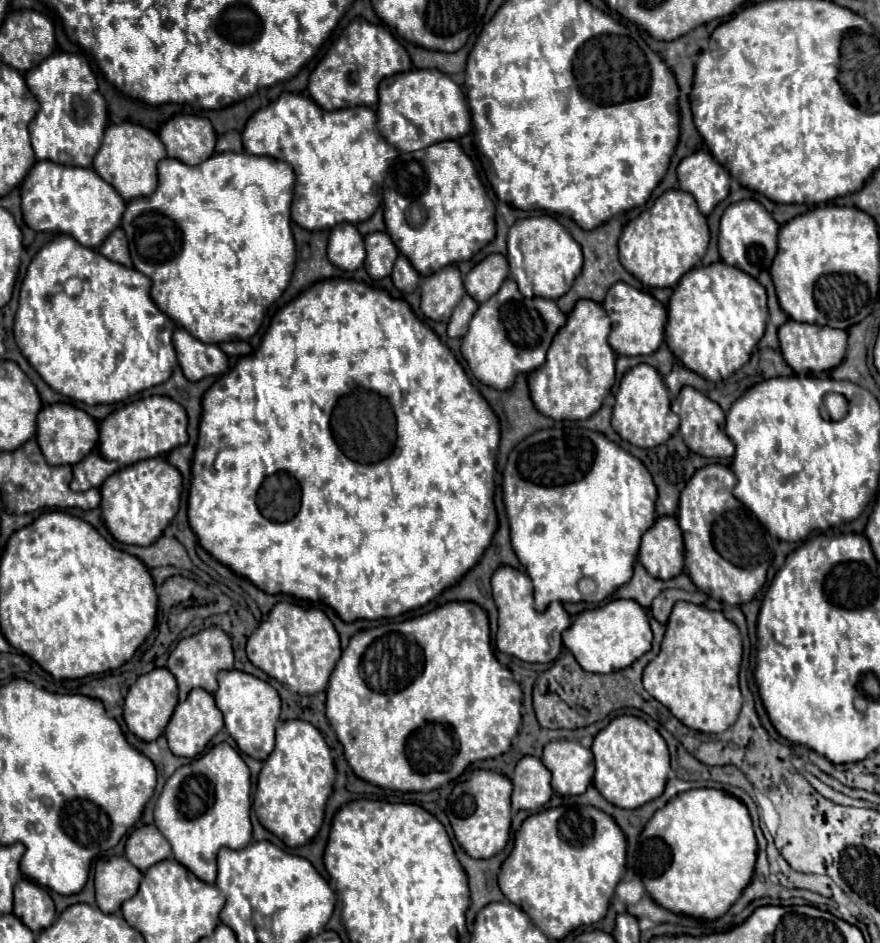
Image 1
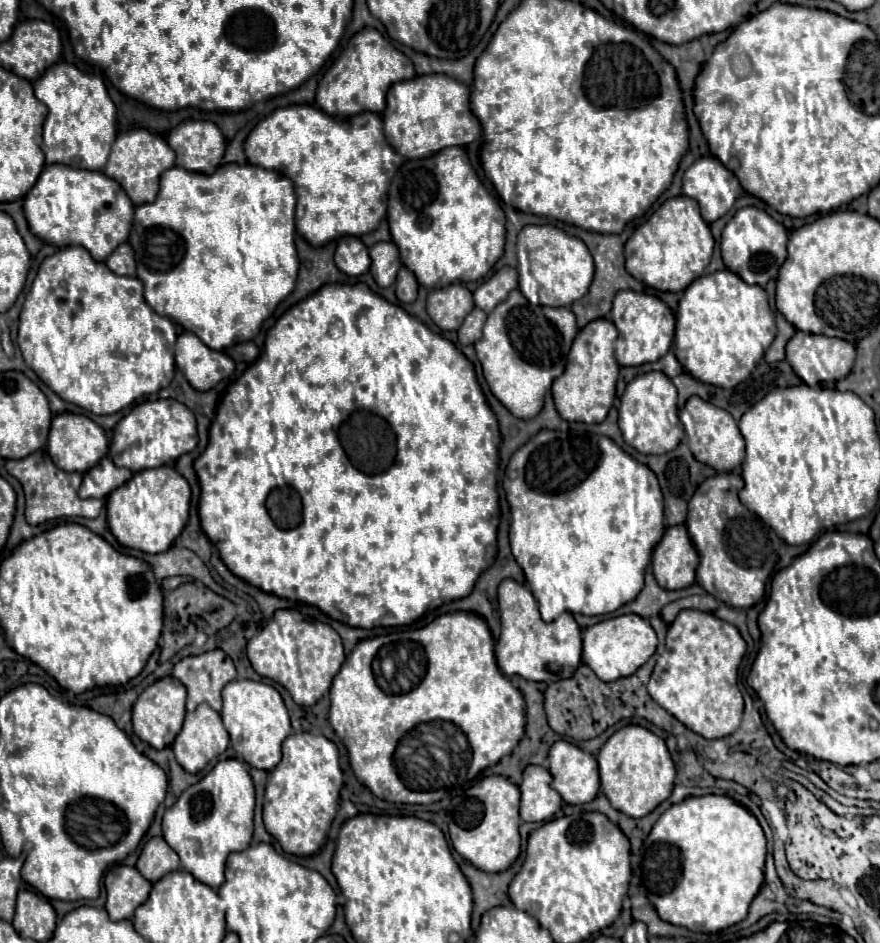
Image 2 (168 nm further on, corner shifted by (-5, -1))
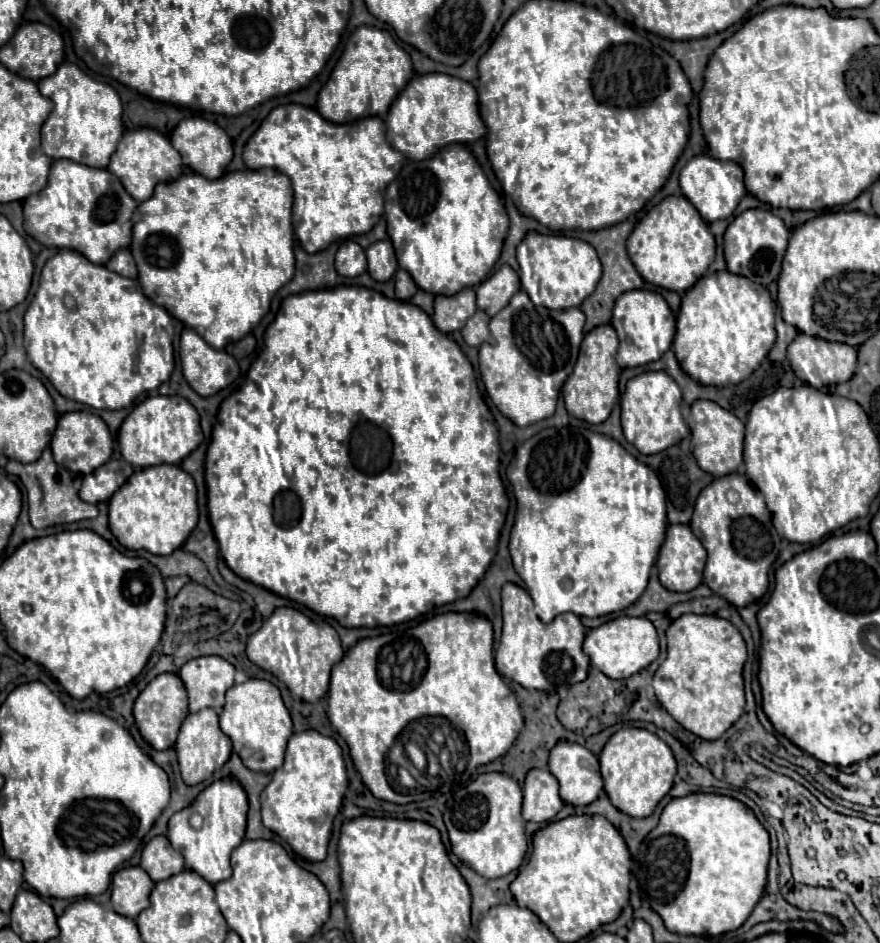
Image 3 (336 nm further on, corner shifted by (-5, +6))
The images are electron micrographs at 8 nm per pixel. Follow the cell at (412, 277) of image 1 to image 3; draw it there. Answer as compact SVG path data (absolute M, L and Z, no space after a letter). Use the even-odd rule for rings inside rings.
M398 270L396 274L396 300L410 300L418 292L418 286L414 286L414 280L406 270Z

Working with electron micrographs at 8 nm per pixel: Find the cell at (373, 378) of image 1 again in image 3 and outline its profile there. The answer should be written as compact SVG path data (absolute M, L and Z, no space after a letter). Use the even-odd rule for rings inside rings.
M336 286L336 288L330 288L330 290L312 290L312 292L302 292L302 294L294 294L294 296L288 296L284 302L282 302L282 308L276 316L276 320L268 326L266 334L264 334L264 348L262 354L256 358L250 370L248 370L248 376L246 376L246 382L242 384L242 388L238 392L234 392L232 396L228 396L222 404L220 404L220 412L218 412L218 422L214 426L214 432L212 432L212 444L206 452L206 486L208 486L208 514L210 514L210 524L212 524L212 530L214 530L214 536L218 540L218 546L220 546L220 552L226 560L226 564L230 566L230 570L234 574L238 574L240 578L252 582L252 584L258 584L282 598L290 598L298 604L304 604L308 606L310 610L322 614L322 616L328 616L328 618L334 618L338 620L342 626L346 628L376 628L376 626L394 626L394 624L400 624L400 622L408 622L408 620L414 620L422 614L426 614L432 606L444 606L444 604L450 604L454 600L460 600L460 598L466 598L472 588L478 584L478 580L484 576L484 572L490 568L494 556L496 556L496 550L498 550L498 538L500 538L500 530L504 526L504 520L506 520L506 512L508 512L508 498L506 498L506 490L504 490L504 484L500 480L500 474L498 474L498 466L500 466L500 442L498 442L498 430L496 430L496 422L476 386L476 376L474 376L474 370L472 370L472 364L468 362L466 354L460 350L460 346L448 338L446 334L442 334L432 318L420 310L418 306L410 304L410 302L398 302L398 300L390 300L386 298L384 294L376 292L376 290L368 290L368 288L362 288L362 286Z

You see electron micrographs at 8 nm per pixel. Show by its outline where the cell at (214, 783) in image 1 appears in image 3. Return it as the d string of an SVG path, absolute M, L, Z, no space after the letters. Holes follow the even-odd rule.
M218 780L206 790L200 792L196 802L182 812L176 812L170 818L168 824L168 838L174 850L178 850L184 856L186 868L194 870L202 878L206 878L210 884L222 882L230 878L230 852L244 840L246 832L246 812L248 812L248 798L244 788L236 780ZM200 814L202 816L202 828L190 826L190 816Z

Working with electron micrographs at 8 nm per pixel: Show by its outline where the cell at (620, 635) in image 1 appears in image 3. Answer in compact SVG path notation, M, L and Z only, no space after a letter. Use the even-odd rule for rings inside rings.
M622 616L612 622L606 622L598 628L588 630L584 640L584 652L588 654L592 666L596 666L600 672L604 672L608 678L630 678L632 674L644 670L648 664L652 664L660 656L658 646L658 634L656 628L648 618L630 618Z

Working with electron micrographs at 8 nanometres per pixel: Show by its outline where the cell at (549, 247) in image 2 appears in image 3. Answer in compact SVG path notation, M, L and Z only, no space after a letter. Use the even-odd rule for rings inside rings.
M530 232L517 247L516 258L524 292L536 306L542 304L550 310L578 308L596 290L602 276L602 264L596 250L578 238Z

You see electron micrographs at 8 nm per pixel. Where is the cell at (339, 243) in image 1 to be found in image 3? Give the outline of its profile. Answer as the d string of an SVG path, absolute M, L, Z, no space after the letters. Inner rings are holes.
M346 240L336 252L334 266L336 266L336 272L340 276L356 278L356 276L360 276L366 270L366 254L356 242Z

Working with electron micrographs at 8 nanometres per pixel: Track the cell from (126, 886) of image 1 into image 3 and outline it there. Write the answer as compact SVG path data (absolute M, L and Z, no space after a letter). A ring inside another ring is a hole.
M140 866L118 870L112 878L112 910L134 920L146 906L150 906L148 896L152 888L152 878Z

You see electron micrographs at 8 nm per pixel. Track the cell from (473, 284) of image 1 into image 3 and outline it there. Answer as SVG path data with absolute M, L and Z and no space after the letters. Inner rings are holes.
M504 264L494 274L490 274L482 284L476 286L478 308L486 310L486 314L494 316L510 302L510 298L518 290L520 290L518 274L510 266Z

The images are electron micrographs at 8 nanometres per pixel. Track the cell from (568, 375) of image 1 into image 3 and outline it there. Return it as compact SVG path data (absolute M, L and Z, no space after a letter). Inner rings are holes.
M610 324L598 326L584 336L582 350L580 350L578 362L574 366L574 372L566 380L566 386L562 390L566 410L570 416L580 418L590 424L600 424L610 416L612 406L616 404L616 400L620 396L618 394L620 366L616 364L616 352L618 352L618 336Z

